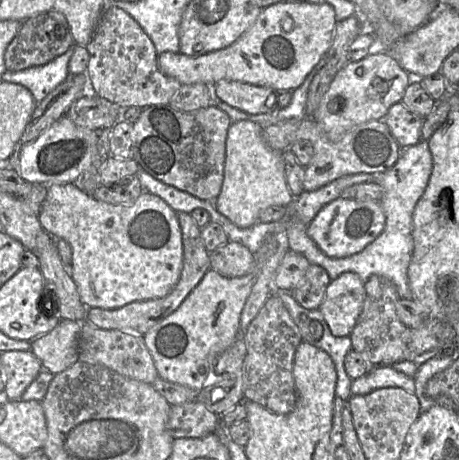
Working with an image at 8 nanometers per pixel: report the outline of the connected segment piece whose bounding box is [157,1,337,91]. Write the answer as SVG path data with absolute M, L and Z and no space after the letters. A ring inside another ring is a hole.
M276 3L263 8L256 21L228 47L198 57L180 52L157 53L157 62L165 75L182 84L204 83L212 87L226 79L277 91L293 91L303 84L313 67L326 56L336 24L335 11L328 3ZM286 17L293 21L291 31L282 28L282 20Z

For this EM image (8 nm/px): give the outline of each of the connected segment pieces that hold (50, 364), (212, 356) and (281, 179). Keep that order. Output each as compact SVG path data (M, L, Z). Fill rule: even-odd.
M62 319L50 332L31 341L31 351L40 360L42 368L58 374L79 360L79 321Z
M210 268L178 309L144 335L162 379L194 391L200 391L205 382L213 384L216 361L238 338L240 317L256 279L255 269L245 276L230 278Z
M249 120L232 122L226 138L224 180L215 199L216 209L240 228L259 221L260 212L270 206L288 206L295 197L289 190L281 151L273 150L263 139L263 127Z

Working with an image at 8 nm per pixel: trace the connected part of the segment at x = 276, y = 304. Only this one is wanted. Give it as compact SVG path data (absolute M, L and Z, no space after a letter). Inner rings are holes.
M271 295L250 323L244 359L244 400L256 402L276 414L289 414L297 405L293 376L296 350L302 342L300 331L277 295Z

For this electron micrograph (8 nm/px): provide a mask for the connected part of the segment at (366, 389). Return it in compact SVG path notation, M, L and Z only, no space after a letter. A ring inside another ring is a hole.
M407 360L399 361L392 366L371 366L366 374L352 380L351 394L366 395L386 387L399 387L410 393L415 393L413 377L418 368L419 365Z

